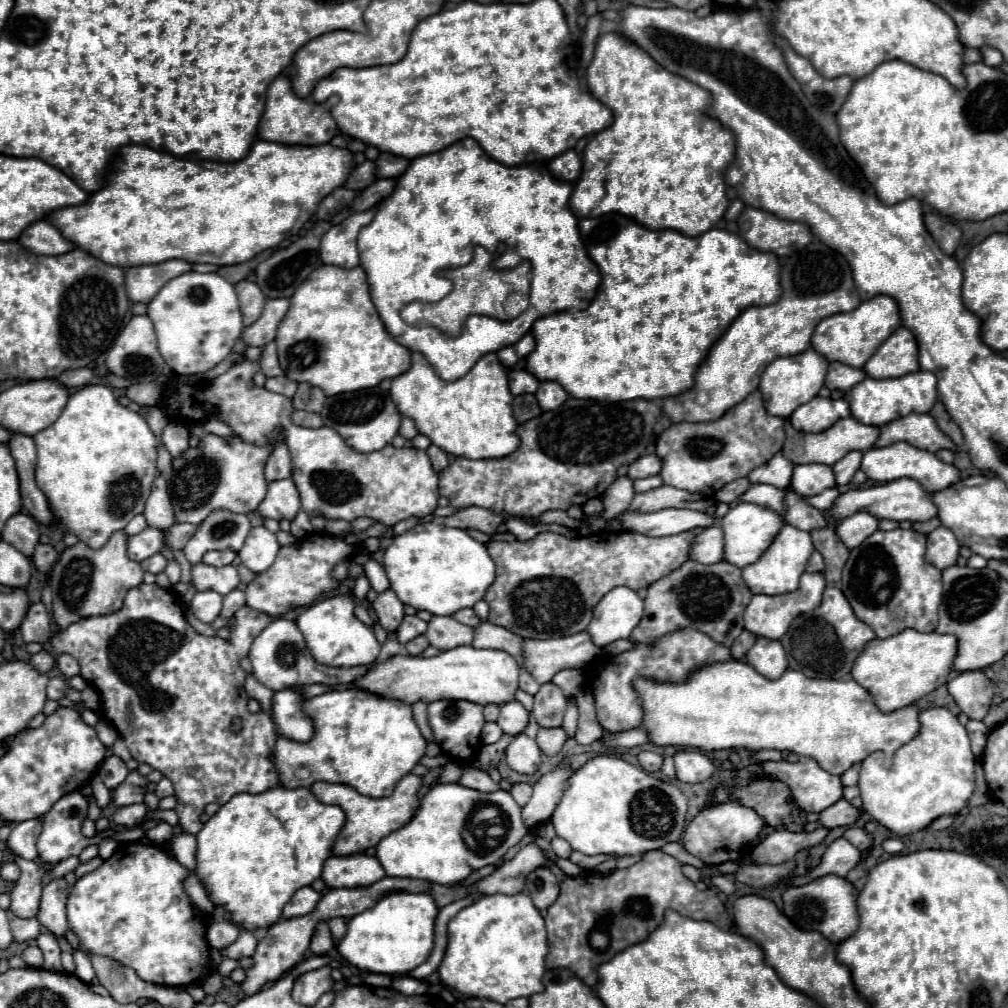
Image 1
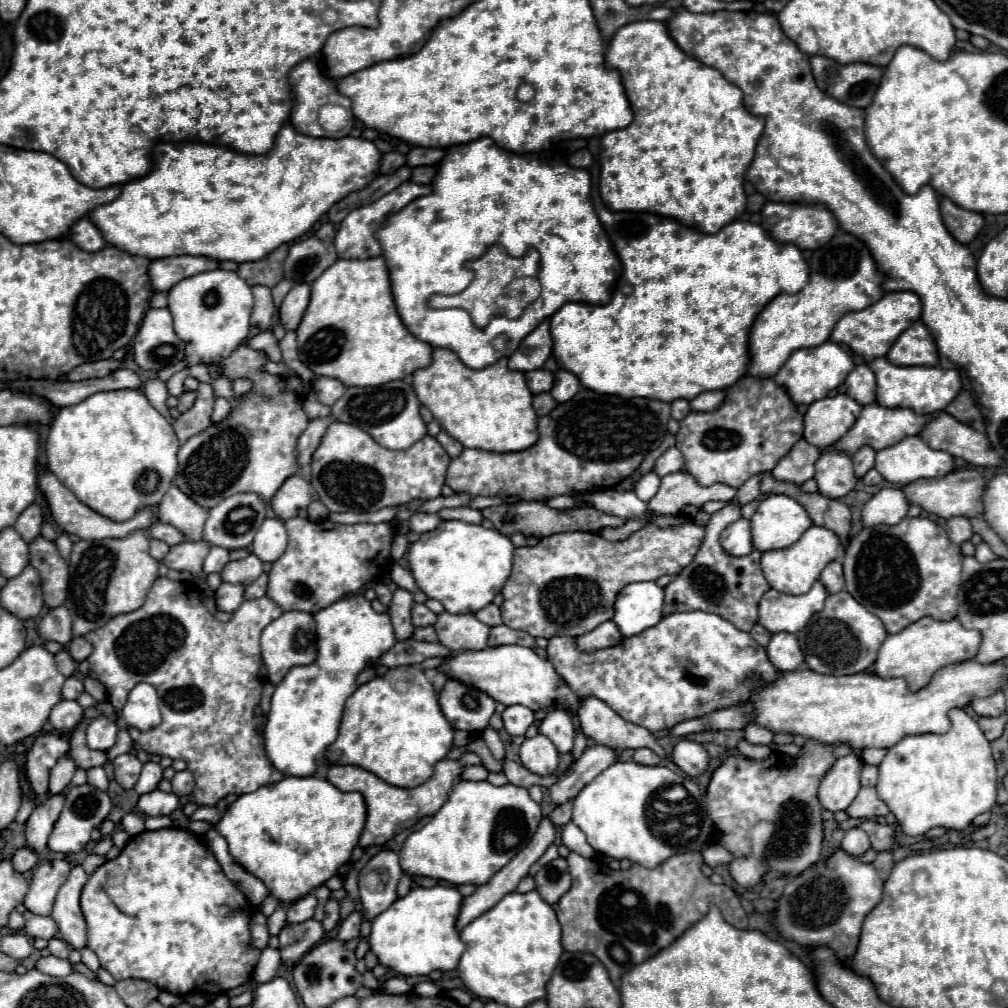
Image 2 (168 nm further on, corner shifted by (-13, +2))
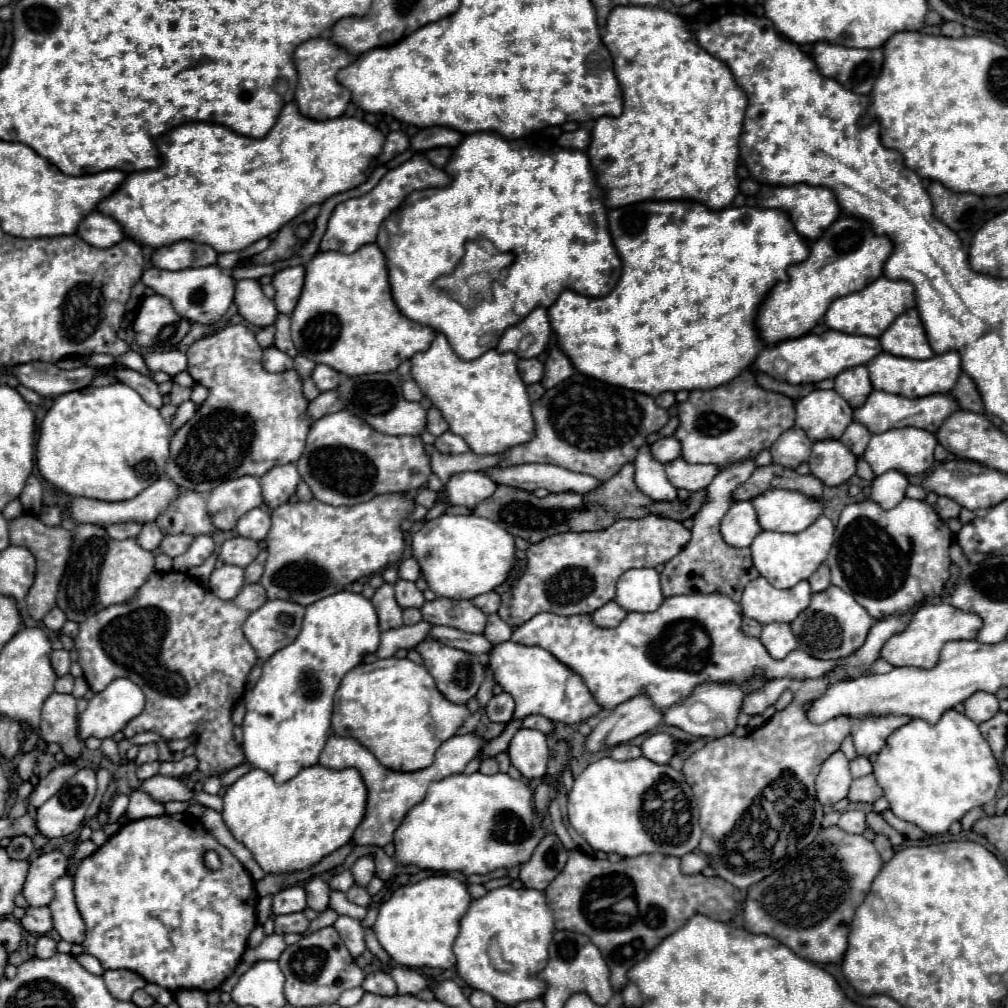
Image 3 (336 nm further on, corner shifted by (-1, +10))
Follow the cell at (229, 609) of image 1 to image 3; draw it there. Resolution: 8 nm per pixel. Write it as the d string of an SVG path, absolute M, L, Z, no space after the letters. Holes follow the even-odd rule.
M262 549L260 555L246 567L246 581L248 583L258 583L260 581L262 571L264 571L264 563L266 563L266 557L268 557L268 551Z

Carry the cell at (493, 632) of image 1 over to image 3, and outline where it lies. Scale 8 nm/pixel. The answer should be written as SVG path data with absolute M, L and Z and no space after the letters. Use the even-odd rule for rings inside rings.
M492 613L492 615L488 615L488 625L486 625L484 635L490 637L490 641L494 641L494 645L498 645L498 643L504 643L510 639L512 629L498 617L498 613Z

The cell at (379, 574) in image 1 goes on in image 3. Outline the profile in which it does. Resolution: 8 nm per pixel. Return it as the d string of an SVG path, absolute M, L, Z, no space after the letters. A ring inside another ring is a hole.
M414 557L402 561L400 567L398 567L398 571L400 571L400 579L406 579L406 581L418 581L422 577L420 565L418 565L418 561Z

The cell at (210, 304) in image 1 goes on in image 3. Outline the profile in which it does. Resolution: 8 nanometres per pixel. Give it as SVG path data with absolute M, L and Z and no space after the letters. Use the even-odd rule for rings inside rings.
M218 265L198 267L198 269L182 269L182 271L164 271L156 267L148 267L142 275L142 283L152 287L158 295L170 297L176 313L182 313L192 323L214 323L218 321L234 301L234 285L236 281L226 275Z

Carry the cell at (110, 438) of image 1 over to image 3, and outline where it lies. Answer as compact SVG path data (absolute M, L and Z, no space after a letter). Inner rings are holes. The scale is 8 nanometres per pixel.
M114 383L106 387L86 387L54 399L48 409L36 445L36 463L42 477L72 497L90 497L100 501L126 501L142 493L154 481L164 477L170 457L170 425L160 411L148 405L132 387Z

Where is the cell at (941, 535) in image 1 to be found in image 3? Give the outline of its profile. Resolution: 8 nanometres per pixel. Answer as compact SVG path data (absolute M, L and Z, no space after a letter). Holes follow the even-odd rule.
M938 497L938 501L936 501L936 513L938 513L944 521L958 517L960 509L962 509L962 507L960 507L956 501L952 501L950 497Z

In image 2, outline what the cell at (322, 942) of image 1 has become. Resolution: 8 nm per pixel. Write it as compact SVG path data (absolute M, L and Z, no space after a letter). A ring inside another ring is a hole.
M328 899L326 905L324 905L322 927L324 927L326 933L330 933L330 931L334 931L338 927L338 923L340 923L340 905L338 905L338 901Z

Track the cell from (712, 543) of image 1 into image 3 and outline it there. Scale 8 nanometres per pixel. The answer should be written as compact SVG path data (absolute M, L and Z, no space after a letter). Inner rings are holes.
M736 501L728 509L720 525L722 537L732 547L750 547L754 537L762 531L752 501Z

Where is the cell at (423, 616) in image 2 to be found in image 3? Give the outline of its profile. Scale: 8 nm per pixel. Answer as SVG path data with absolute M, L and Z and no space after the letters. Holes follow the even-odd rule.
M398 579L394 587L396 587L396 601L398 601L398 605L402 609L406 609L406 607L422 607L424 605L424 595L416 587L414 581Z

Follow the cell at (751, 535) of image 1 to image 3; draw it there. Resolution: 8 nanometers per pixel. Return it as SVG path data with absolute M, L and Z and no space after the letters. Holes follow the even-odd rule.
M768 489L754 499L758 523L766 531L800 533L824 511L824 499L812 499L800 491Z

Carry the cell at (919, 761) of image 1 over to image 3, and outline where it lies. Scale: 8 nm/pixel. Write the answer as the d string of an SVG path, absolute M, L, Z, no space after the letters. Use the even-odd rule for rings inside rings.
M954 709L946 711L936 725L912 719L896 729L878 753L874 775L894 815L918 825L928 835L946 833L972 807L990 803L1002 783L1000 763L978 725Z

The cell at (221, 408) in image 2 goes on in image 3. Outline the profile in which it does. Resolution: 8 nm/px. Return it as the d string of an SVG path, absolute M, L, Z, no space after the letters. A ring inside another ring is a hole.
M192 401L180 403L176 413L174 413L174 417L172 417L172 431L178 431L194 413L196 413L196 405Z

